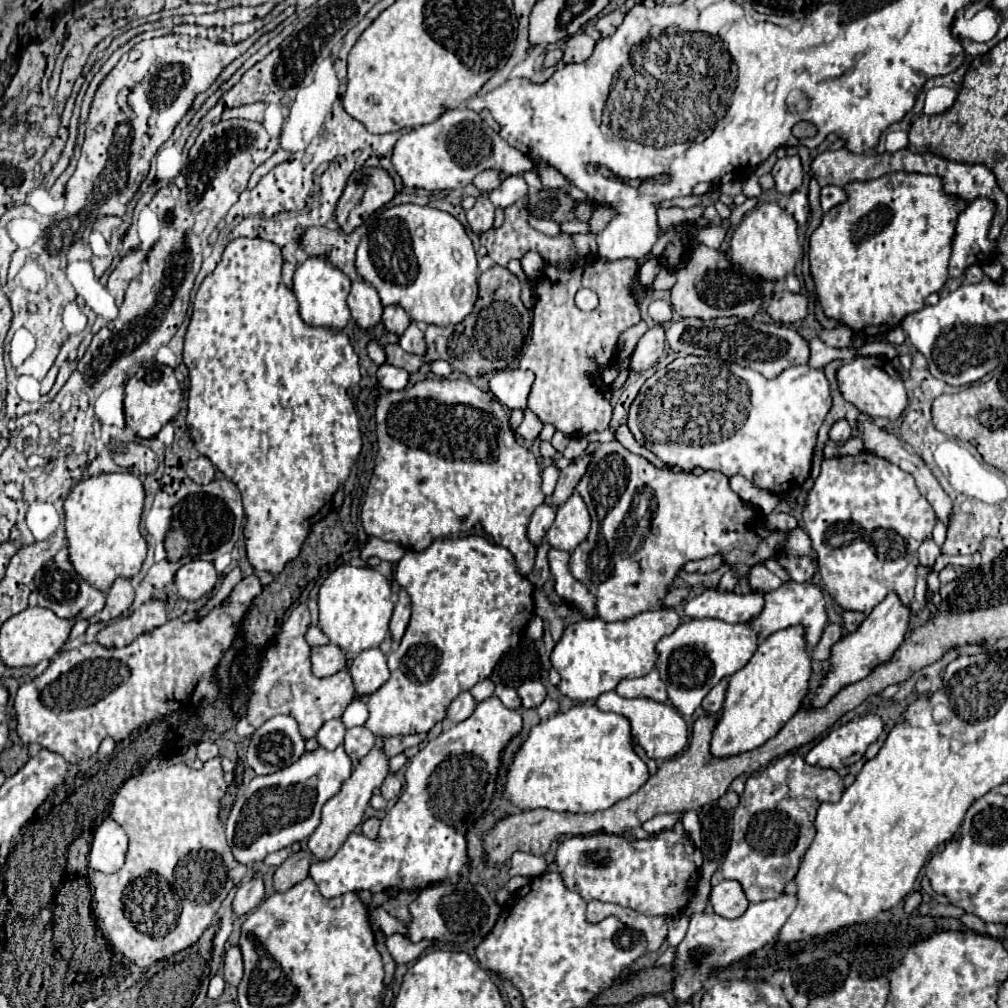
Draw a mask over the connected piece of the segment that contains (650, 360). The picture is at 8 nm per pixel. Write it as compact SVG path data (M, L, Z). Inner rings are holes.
M655 325L639 339L629 359L629 373L643 373L645 369L653 367L653 363L661 357L663 347L665 347L665 329L661 325Z

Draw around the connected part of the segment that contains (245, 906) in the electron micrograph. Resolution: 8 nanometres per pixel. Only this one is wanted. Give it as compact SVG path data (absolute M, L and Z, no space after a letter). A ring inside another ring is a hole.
M249 879L237 887L235 899L231 903L231 909L237 917L247 915L251 909L255 909L263 901L263 881L261 879Z

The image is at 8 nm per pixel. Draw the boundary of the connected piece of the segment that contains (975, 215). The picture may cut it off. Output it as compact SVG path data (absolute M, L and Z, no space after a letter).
M975 199L959 215L957 233L953 239L953 255L949 263L951 277L961 277L969 265L995 253L997 243L989 239L989 223L993 221L993 211L995 207L989 203L989 199Z

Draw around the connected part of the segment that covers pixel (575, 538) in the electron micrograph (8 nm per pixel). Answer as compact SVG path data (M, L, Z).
M573 493L559 509L553 525L547 531L547 541L551 547L571 553L589 533L589 513L583 499Z

